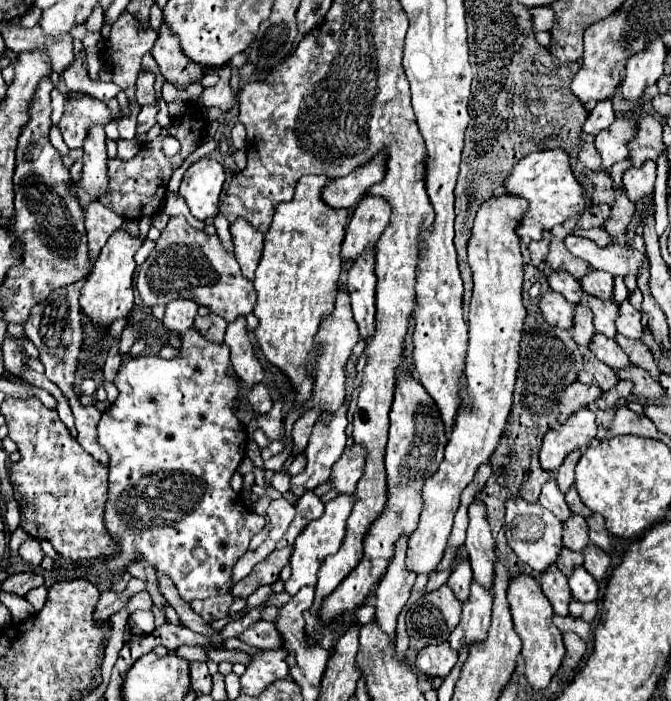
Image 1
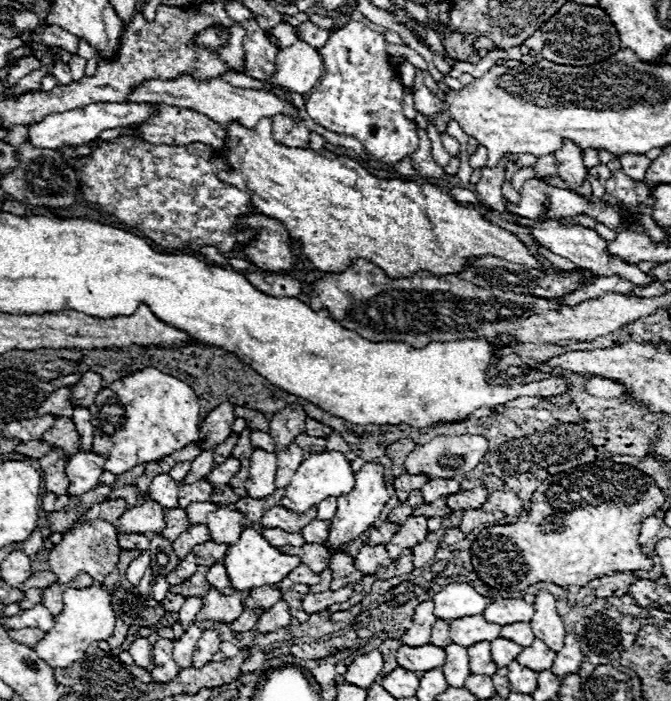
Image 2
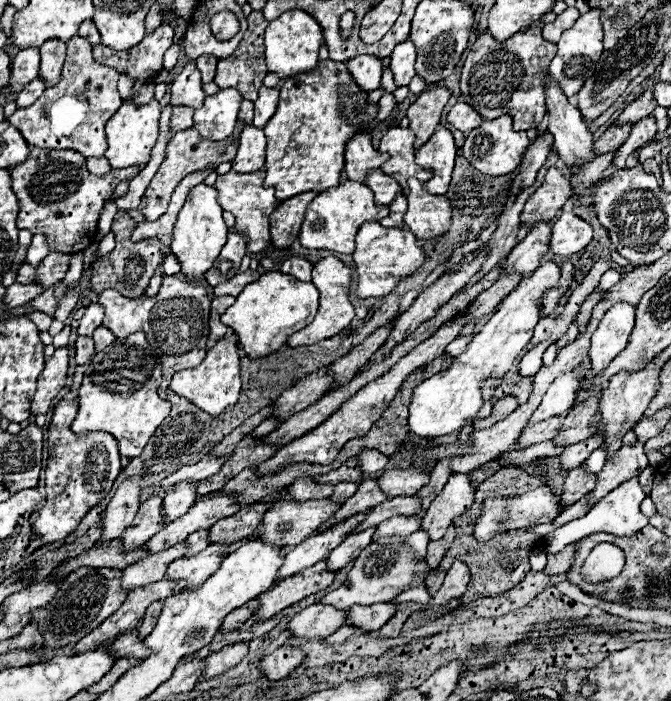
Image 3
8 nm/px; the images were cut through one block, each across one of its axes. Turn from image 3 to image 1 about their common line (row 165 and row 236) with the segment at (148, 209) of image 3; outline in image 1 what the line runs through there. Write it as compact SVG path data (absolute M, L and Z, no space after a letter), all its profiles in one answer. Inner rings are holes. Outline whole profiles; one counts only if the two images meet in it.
M184 216L170 218L162 236L156 240L156 248L138 270L136 288L142 302L150 308L156 304L166 306L176 298L192 298L200 306L208 306L226 322L250 314L256 304L252 282L242 276L234 254L222 248L218 234L208 236L204 230L192 228Z

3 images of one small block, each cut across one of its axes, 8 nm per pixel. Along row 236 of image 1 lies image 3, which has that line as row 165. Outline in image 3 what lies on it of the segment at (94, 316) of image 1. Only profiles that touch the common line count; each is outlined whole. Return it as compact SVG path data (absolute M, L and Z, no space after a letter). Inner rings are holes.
M152 100L150 104L136 106L136 104L122 104L114 116L106 122L106 136L108 136L108 150L106 158L112 168L130 168L140 166L150 160L152 148L158 140L158 120L160 120L160 102Z

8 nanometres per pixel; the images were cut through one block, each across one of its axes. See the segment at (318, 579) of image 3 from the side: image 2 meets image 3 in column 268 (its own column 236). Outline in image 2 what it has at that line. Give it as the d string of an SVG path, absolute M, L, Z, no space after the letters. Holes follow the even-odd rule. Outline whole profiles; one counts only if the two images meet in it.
M212 588L202 598L204 606L198 612L198 620L226 620L226 622L234 622L240 616L240 612L244 610L242 602L246 600L246 596L250 596L250 590L248 592L234 590L232 594L222 594L216 588Z

